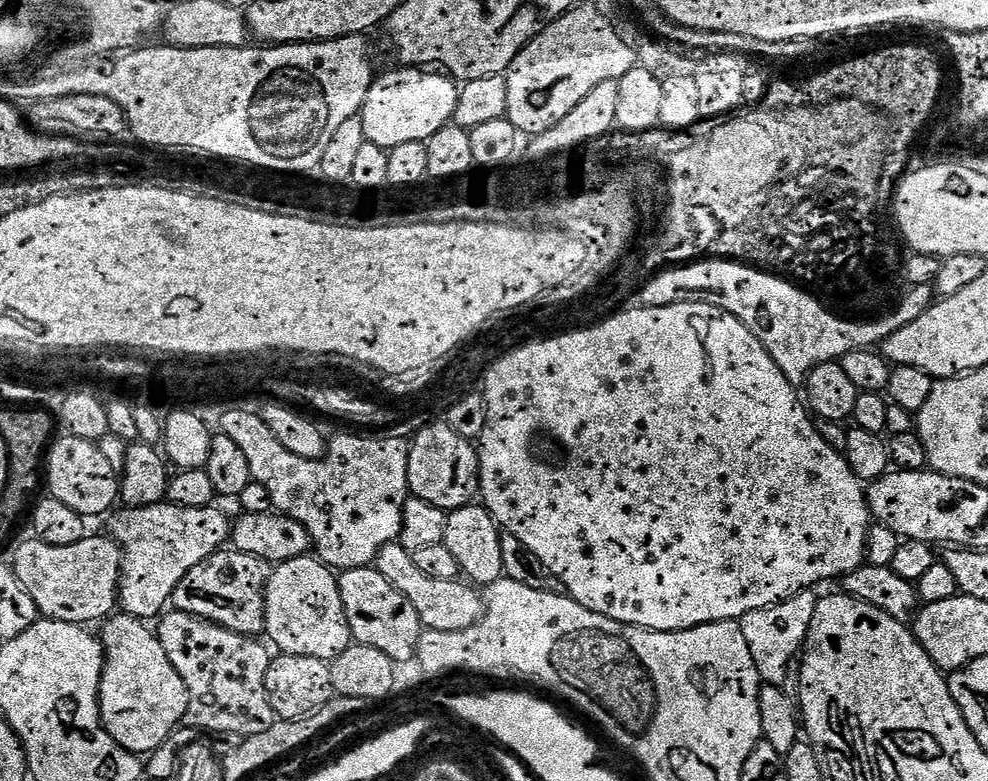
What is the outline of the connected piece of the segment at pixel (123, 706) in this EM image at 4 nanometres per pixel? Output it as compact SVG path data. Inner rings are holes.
M116 614L111 617L103 625L102 643L106 651L106 665L104 667L104 678L101 681L100 687L100 713L104 718L104 727L107 728L108 733L126 749L127 752L135 752L137 754L151 754L157 748L163 746L167 742L170 735L181 727L184 715L188 709L188 691L182 682L182 678L178 674L178 670L174 670L174 666L170 662L170 658L166 654L166 650L162 650L162 642L159 635L155 631L148 629L149 625L145 621L140 620L136 616L127 614Z

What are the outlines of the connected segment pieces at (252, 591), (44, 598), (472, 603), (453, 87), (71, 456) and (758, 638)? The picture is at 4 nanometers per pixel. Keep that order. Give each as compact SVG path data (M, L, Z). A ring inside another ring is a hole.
M221 550L216 552L206 562L198 562L182 582L178 582L178 590L174 590L171 603L175 611L186 612L191 616L197 616L203 620L209 620L215 624L221 624L240 634L259 637L266 629L266 598L264 592L268 589L268 577L270 566L262 558L254 554L246 554L235 550Z
M88 534L74 546L54 546L31 538L17 550L16 557L11 557L13 570L30 590L41 617L92 626L95 620L107 621L117 611L124 554L115 540L104 536Z
M397 542L382 546L380 553L376 555L374 567L387 578L418 610L418 618L421 625L427 631L454 630L455 628L469 628L480 621L484 615L486 600L480 596L471 583L463 579L447 580L446 578L430 578L423 570L418 570L414 563L412 552L403 548L403 543Z
M400 66L397 72L377 75L366 94L366 102L360 110L366 140L374 146L391 150L402 142L428 141L447 124L458 106L460 88L457 81L440 70L425 70L420 66Z
M64 434L59 440L60 437L46 453L46 488L48 484L52 491L49 492L51 499L66 502L70 510L85 518L100 516L108 511L111 513L118 504L121 481L114 466L110 466L110 462L102 454L99 443L71 434Z
M815 591L800 592L796 596L791 596L789 600L783 600L781 604L773 604L771 608L750 610L740 617L738 623L742 634L746 634L746 646L750 646L750 658L754 658L754 666L758 670L763 683L787 685L788 667L791 664L793 667L794 661L801 655L804 639L810 630L810 622L814 619L817 599L818 596Z

